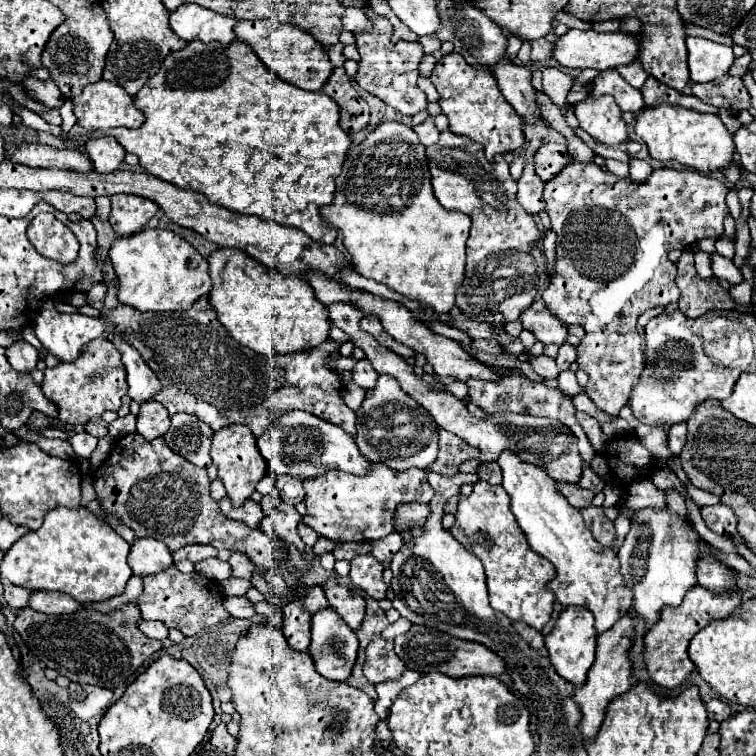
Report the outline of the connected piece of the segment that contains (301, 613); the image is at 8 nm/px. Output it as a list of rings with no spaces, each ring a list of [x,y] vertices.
[[[292,600],[284,606],[284,636],[294,650],[308,652],[310,622],[312,614],[298,600]]]

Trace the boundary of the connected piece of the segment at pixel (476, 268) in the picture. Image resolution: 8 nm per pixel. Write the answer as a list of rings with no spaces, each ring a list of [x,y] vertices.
[[[450,130],[440,132],[440,140],[426,148],[428,166],[432,174],[432,190],[444,208],[460,210],[472,218],[468,248],[466,248],[466,274],[462,286],[456,290],[456,306],[466,318],[478,314],[502,314],[506,322],[518,320],[520,310],[528,308],[538,290],[548,284],[546,256],[542,250],[542,234],[532,216],[516,202],[516,180],[510,176],[504,156],[486,160],[484,148],[464,136],[454,136]]]

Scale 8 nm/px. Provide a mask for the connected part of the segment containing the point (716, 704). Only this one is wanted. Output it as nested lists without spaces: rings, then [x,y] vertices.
[[[710,700],[706,704],[706,710],[708,710],[708,718],[718,720],[718,722],[722,722],[724,718],[728,718],[732,714],[730,706],[726,702],[722,702],[722,700]]]

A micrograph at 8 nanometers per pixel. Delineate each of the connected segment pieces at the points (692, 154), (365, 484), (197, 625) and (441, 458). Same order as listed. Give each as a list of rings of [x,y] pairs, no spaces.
[[[660,102],[656,106],[646,106],[636,114],[634,124],[636,134],[644,140],[654,160],[676,160],[696,170],[722,170],[728,166],[730,158],[734,156],[734,142],[732,134],[724,126],[718,116],[702,114],[698,110],[688,110],[678,104]]]
[[[372,466],[368,474],[356,476],[342,470],[328,470],[320,478],[304,480],[306,516],[302,518],[320,536],[334,542],[368,542],[396,530],[396,508],[406,502],[430,502],[434,490],[426,480],[426,470],[410,468],[396,472],[388,466]]]
[[[170,566],[158,574],[150,574],[144,578],[144,592],[138,598],[138,608],[144,620],[160,620],[168,628],[178,628],[184,636],[194,636],[202,628],[220,624],[230,618],[230,614],[222,606],[224,594],[220,584],[216,586],[214,580],[192,572],[182,574],[176,566]]]
[[[440,430],[438,434],[440,434],[440,450],[438,450],[438,458],[430,466],[432,472],[438,472],[442,476],[454,476],[458,474],[458,466],[464,460],[478,458],[476,450],[472,450],[472,446],[468,446],[462,438],[456,438],[446,430]]]

